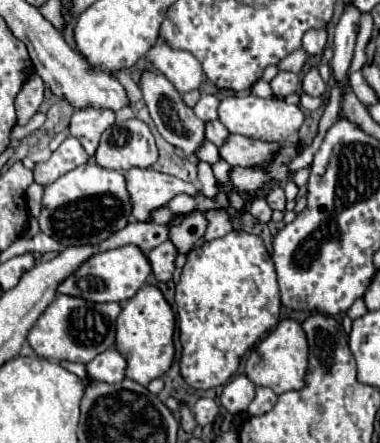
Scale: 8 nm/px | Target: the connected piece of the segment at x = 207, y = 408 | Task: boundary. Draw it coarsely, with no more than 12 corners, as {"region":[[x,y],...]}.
{"region":[[200,398],[194,404],[196,422],[212,424],[218,406],[212,398]]}

